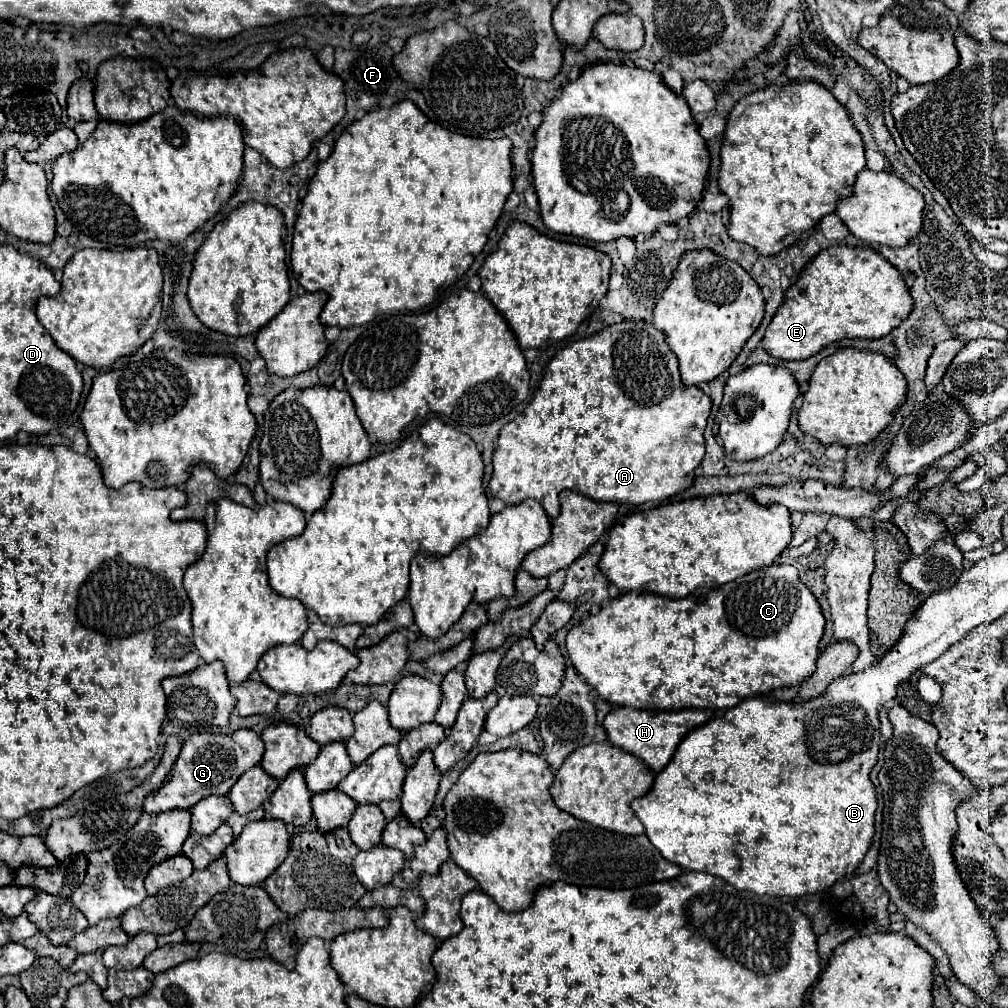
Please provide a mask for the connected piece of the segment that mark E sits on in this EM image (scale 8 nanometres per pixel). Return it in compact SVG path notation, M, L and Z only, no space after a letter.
M831 246L819 252L803 270L803 276L785 292L785 302L779 306L771 324L767 326L763 348L781 360L805 360L815 356L825 346L845 338L883 338L897 328L913 310L913 298L901 272L893 268L881 254L863 246Z

